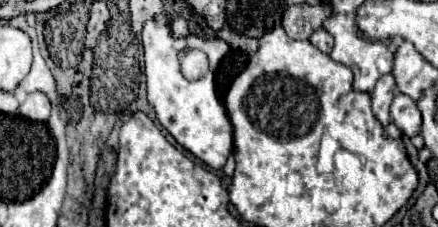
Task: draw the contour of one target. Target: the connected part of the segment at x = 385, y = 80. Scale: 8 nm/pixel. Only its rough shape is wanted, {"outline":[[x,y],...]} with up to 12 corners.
{"outline":[[384,74],[372,92],[372,112],[382,126],[390,118],[394,76]]}

